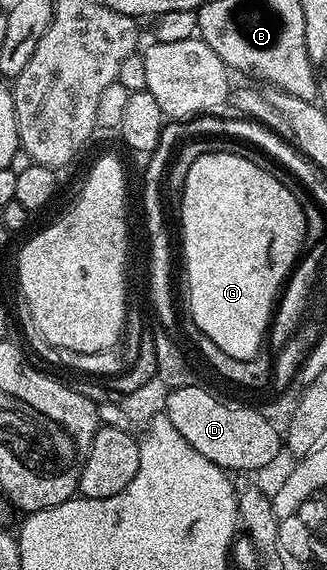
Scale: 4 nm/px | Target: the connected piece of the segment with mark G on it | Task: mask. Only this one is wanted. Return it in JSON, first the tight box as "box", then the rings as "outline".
{"box":[181,153,305,355],"outline":[[[207,153],[187,169],[185,184],[181,190],[181,247],[185,250],[185,279],[189,282],[189,315],[198,327],[201,335],[206,335],[222,350],[223,355],[257,355],[263,351],[261,342],[266,342],[267,332],[271,327],[271,316],[279,299],[283,284],[289,279],[305,242],[305,218],[299,201],[286,186],[281,185],[272,170],[259,169],[254,161],[239,157],[235,153]]]}

